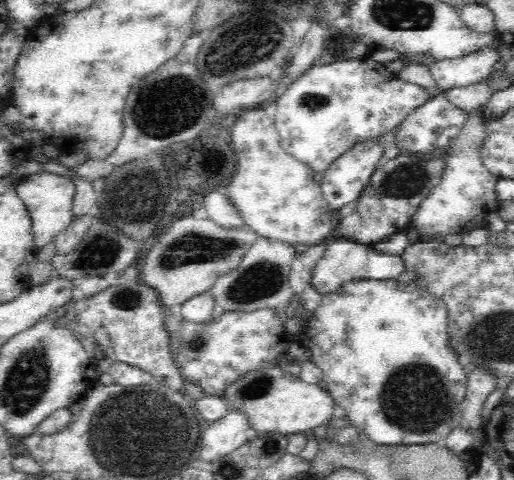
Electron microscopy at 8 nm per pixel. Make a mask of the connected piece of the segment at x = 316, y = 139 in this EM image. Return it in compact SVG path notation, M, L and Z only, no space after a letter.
M373 59L317 63L304 77L295 81L275 102L273 115L279 133L281 149L304 163L312 175L324 174L329 166L355 145L378 141L379 137L396 129L412 112L435 96L445 97L449 103L471 113L484 108L493 93L483 82L460 88L434 92L412 84L392 73Z

